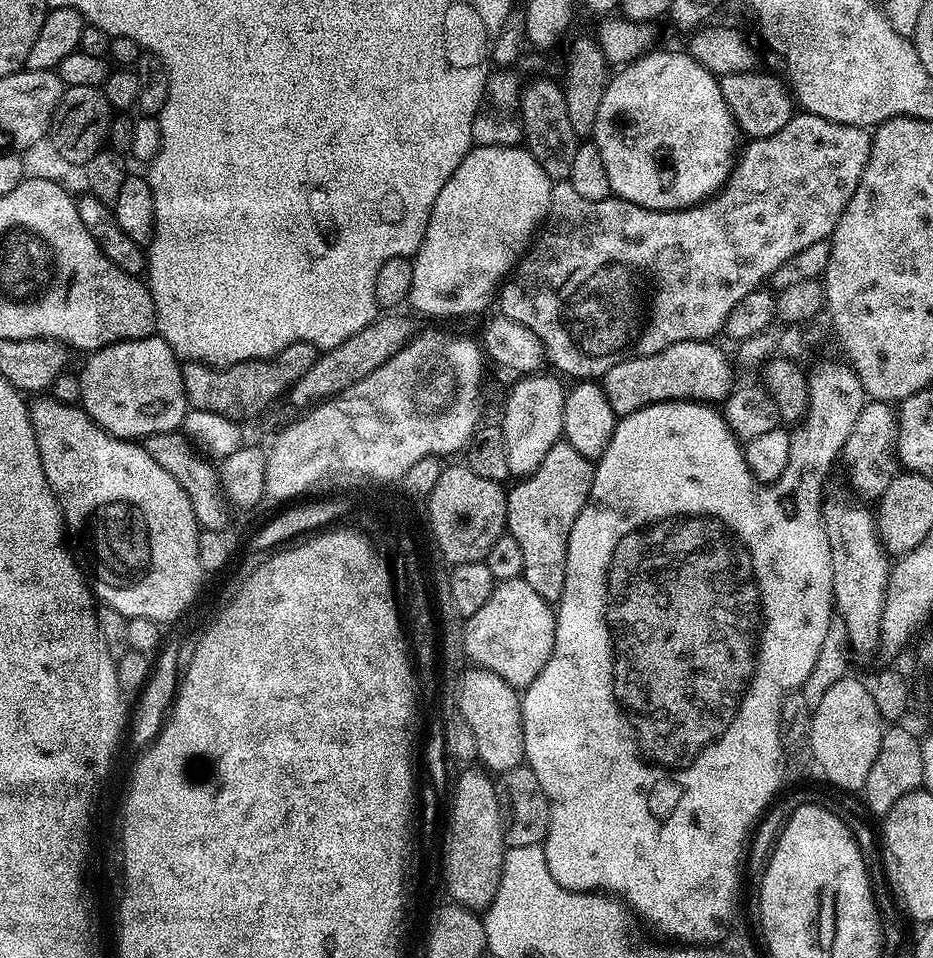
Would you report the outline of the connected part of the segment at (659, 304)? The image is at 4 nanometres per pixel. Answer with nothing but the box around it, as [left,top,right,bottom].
[498,111,872,378]

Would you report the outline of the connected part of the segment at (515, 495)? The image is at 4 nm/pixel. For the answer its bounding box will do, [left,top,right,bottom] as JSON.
[507,442,595,602]

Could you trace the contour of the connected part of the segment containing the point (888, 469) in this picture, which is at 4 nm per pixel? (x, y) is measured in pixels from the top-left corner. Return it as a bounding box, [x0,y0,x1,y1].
[843,400,900,498]

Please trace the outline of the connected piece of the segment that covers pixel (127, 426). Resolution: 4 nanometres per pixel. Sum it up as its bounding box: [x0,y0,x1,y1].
[78,334,189,442]

